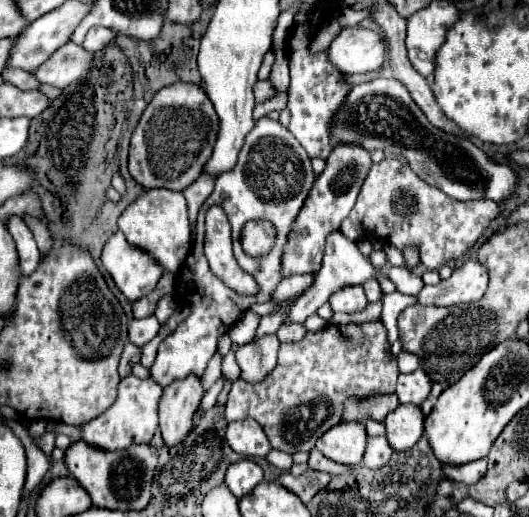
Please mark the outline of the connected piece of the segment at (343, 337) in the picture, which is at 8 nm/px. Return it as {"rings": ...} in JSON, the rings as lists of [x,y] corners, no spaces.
{"rings":[[[380,320],[366,324],[348,324],[348,326],[328,326],[320,332],[309,332],[306,338],[298,342],[282,344],[278,352],[278,364],[272,374],[260,384],[246,384],[244,380],[236,380],[228,394],[226,404],[226,420],[246,420],[254,418],[266,432],[270,446],[274,450],[282,450],[288,454],[294,452],[310,452],[316,440],[332,426],[340,422],[342,402],[348,396],[366,398],[370,394],[392,394],[396,390],[398,368],[396,360],[384,356],[386,352],[386,328]]]}

